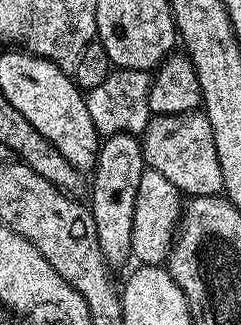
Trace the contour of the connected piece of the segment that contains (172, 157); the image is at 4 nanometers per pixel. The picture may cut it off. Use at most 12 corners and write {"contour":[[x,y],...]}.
{"contour":[[204,112],[153,117],[146,166],[186,198],[215,197],[223,175]]}

